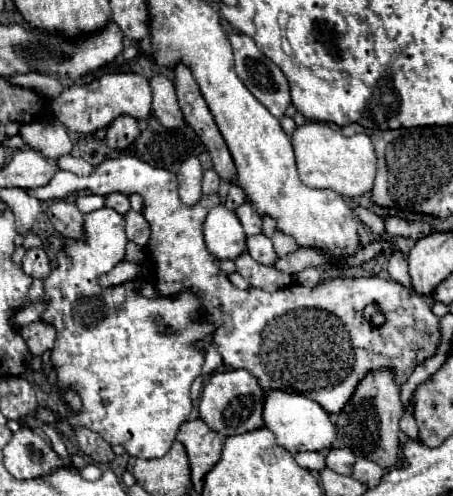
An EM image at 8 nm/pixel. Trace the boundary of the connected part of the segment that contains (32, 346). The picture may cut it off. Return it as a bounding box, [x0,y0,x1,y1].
[19,322,55,356]

